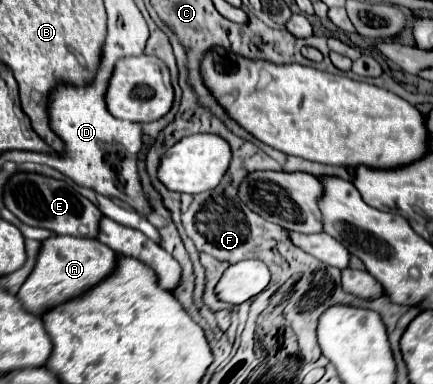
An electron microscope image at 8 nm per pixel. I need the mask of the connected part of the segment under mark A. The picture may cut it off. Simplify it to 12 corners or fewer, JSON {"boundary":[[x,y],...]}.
{"boundary":[[52,235],[18,299],[40,315],[102,281],[116,253]]}

